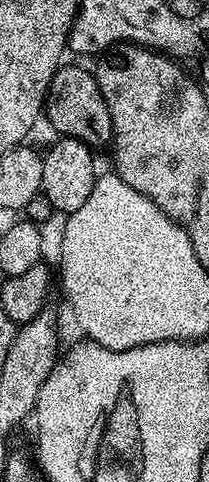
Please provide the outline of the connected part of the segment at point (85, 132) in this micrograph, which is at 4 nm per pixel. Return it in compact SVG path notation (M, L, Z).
M62 65L55 72L47 89L44 115L59 132L58 135L83 142L90 148L97 148L112 141L112 119L104 96L97 86L94 73L79 66Z

